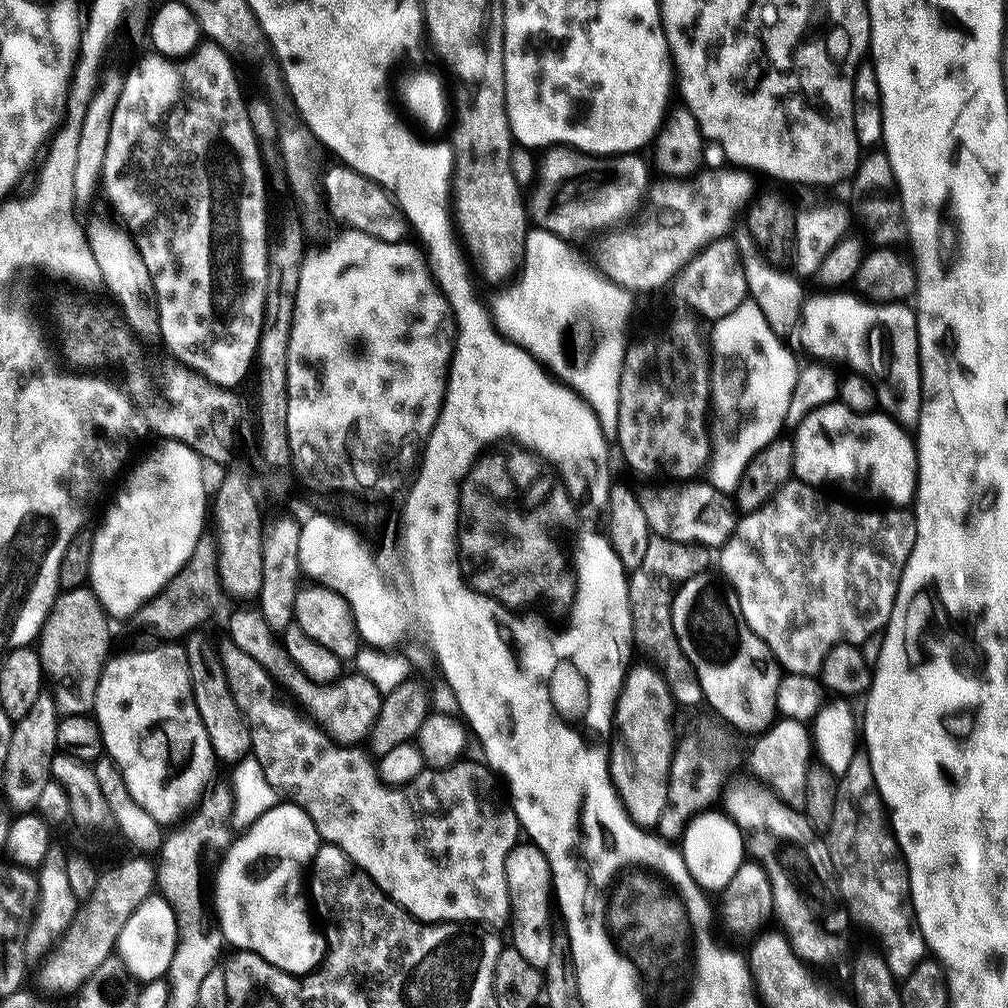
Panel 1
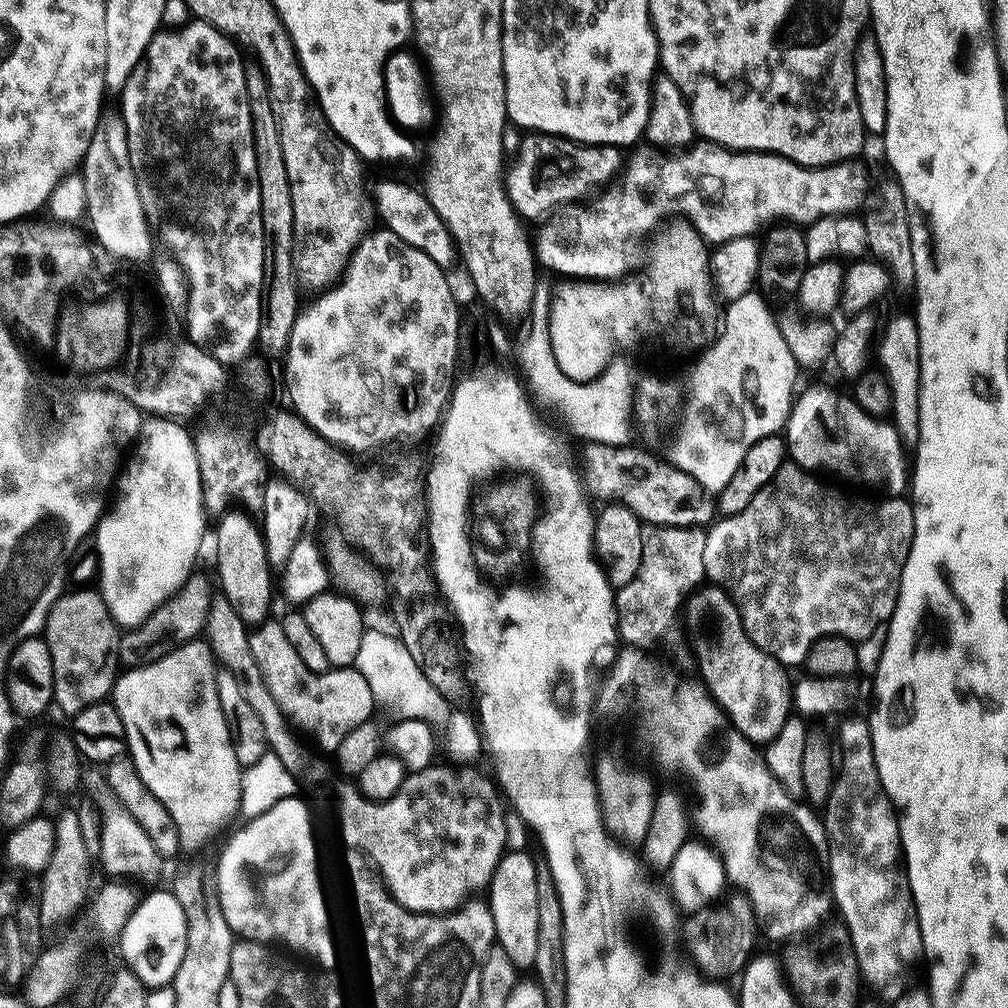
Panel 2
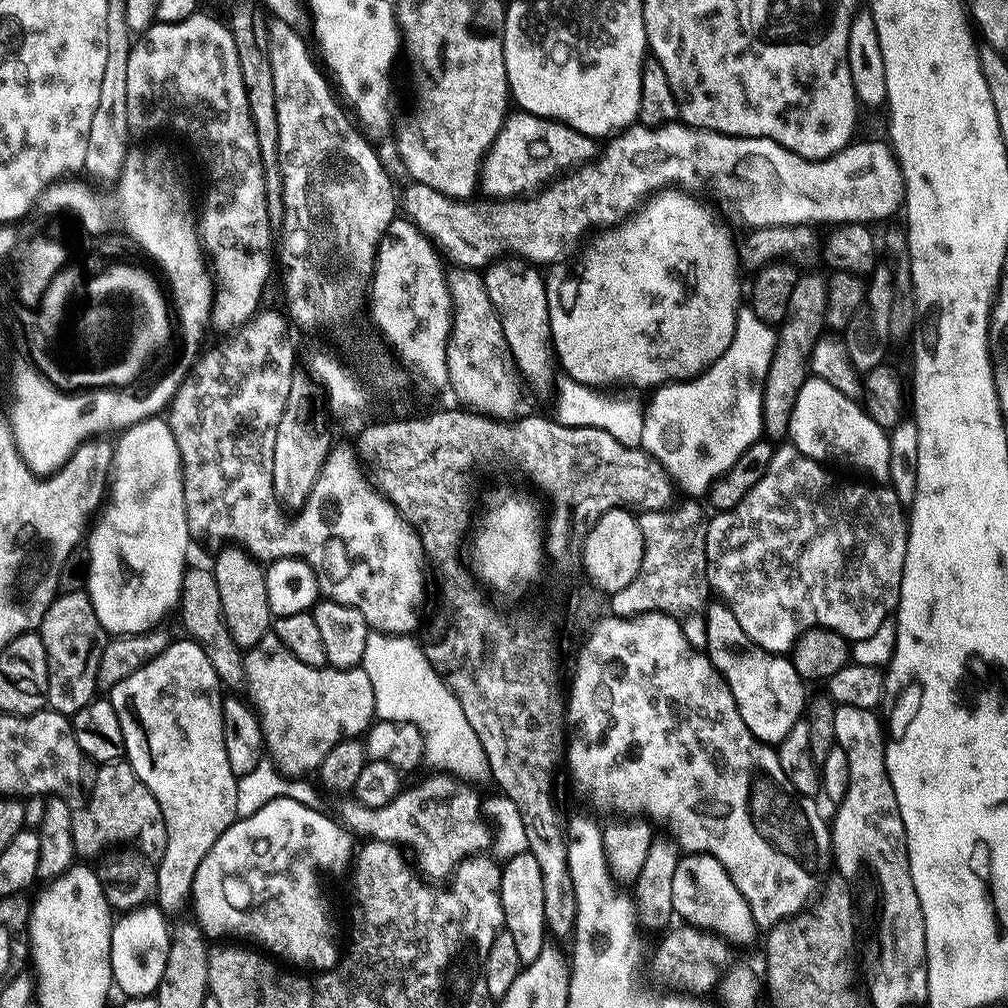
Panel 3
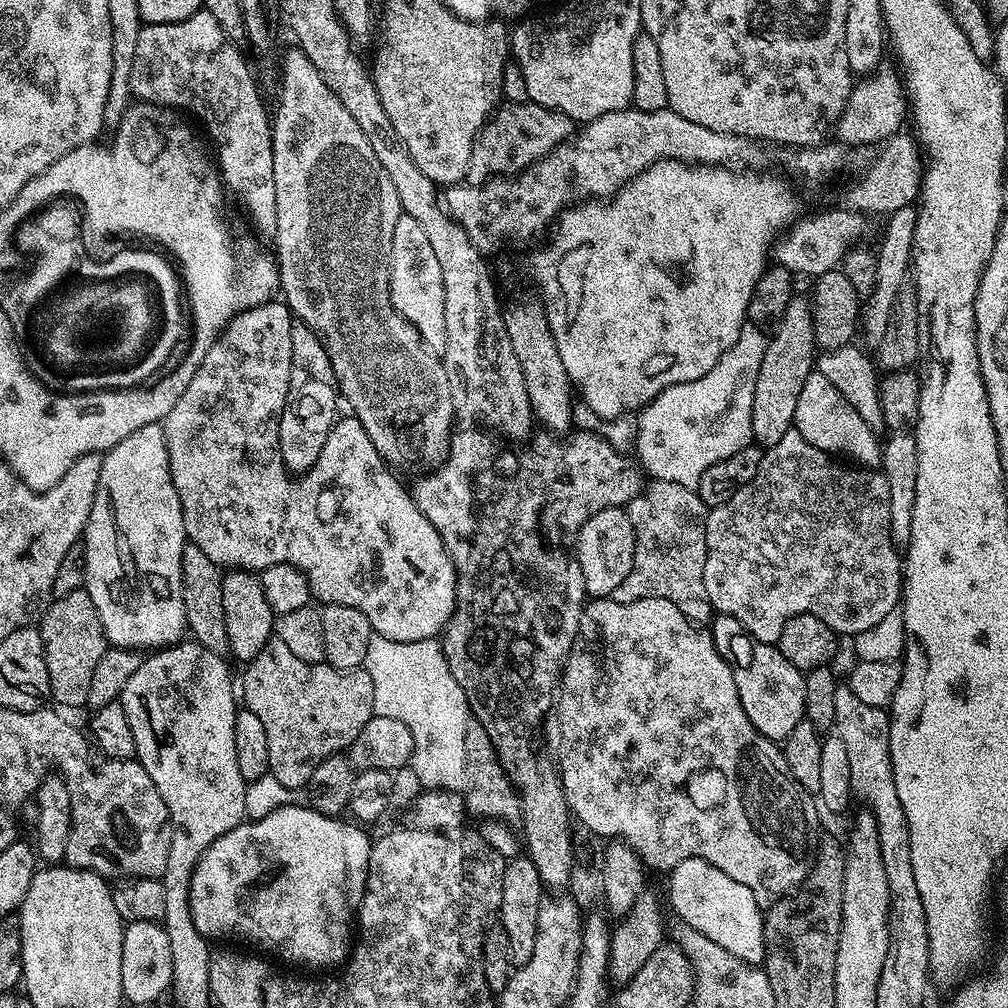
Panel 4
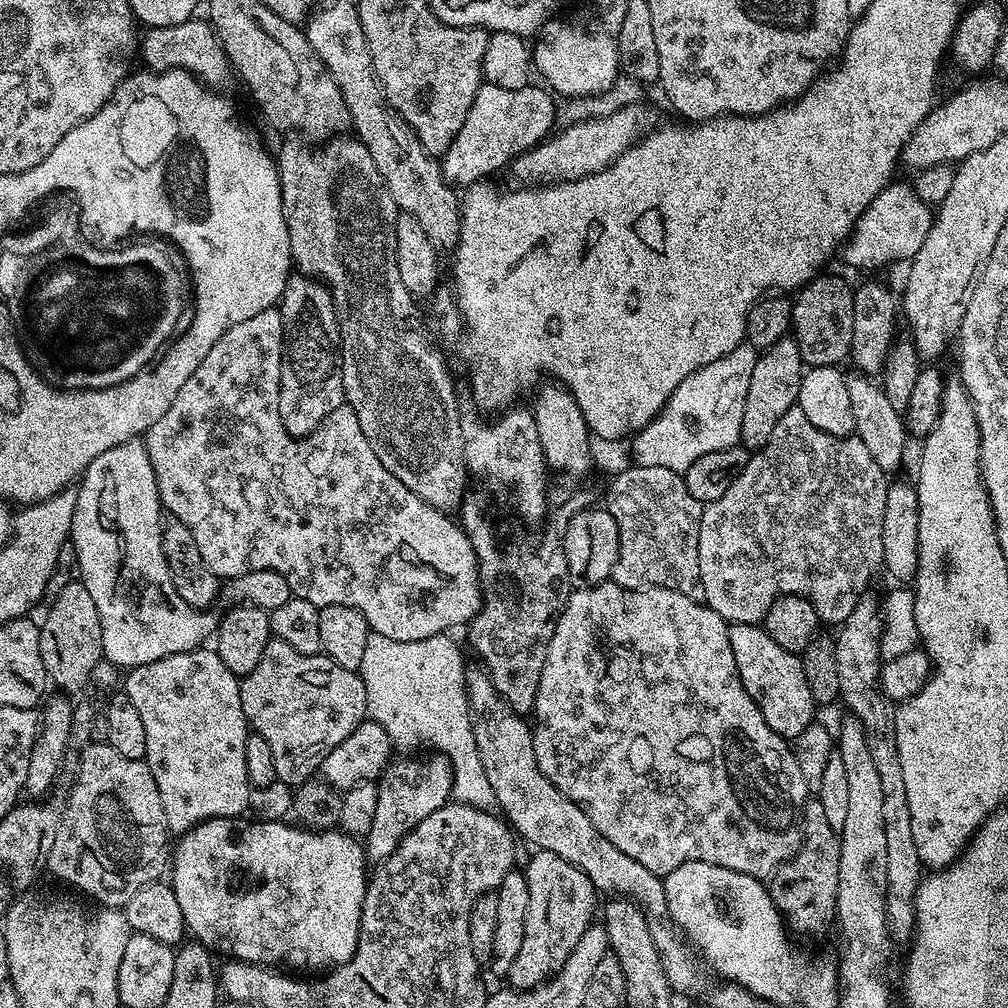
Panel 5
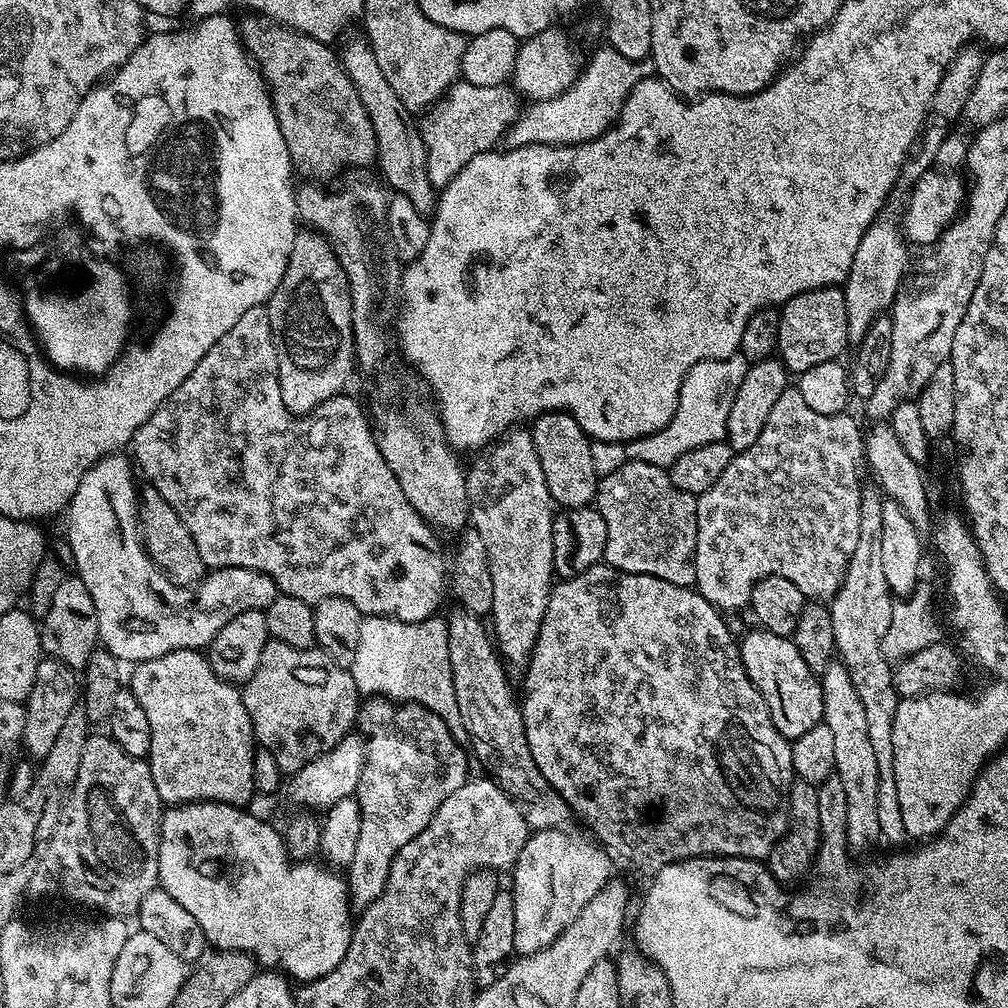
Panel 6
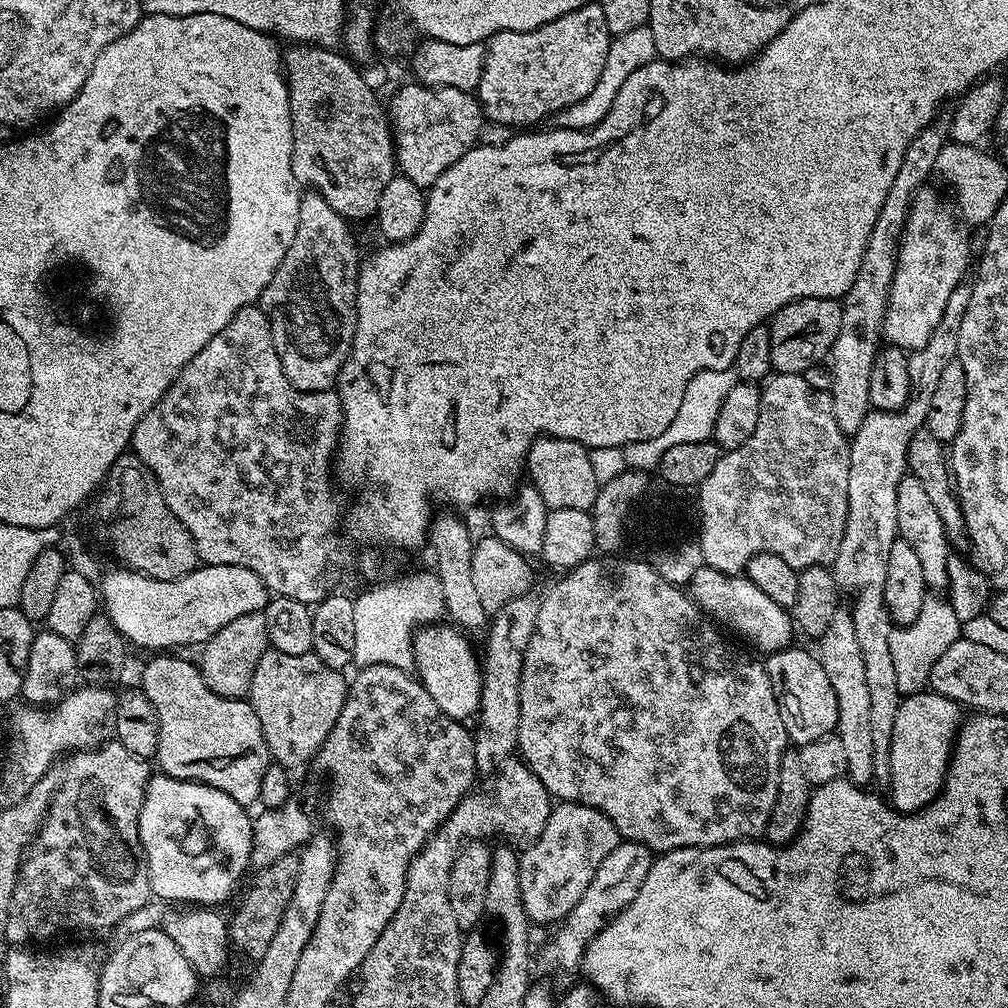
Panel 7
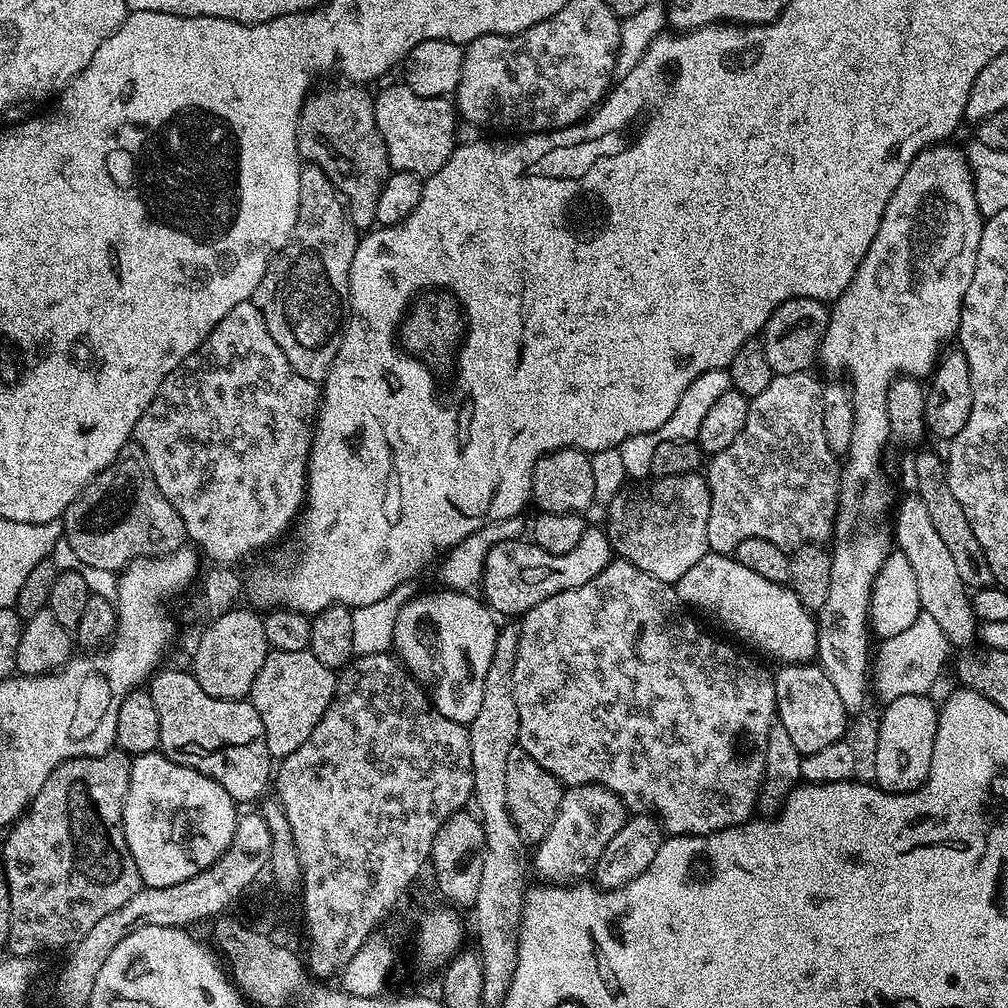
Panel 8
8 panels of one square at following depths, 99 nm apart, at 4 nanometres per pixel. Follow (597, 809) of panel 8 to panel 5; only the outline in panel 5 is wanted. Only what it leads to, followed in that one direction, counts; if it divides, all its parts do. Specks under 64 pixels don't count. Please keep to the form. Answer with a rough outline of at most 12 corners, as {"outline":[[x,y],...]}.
{"outline":[[536,850],[523,869],[530,910],[507,975],[543,984],[593,923],[598,889]]}

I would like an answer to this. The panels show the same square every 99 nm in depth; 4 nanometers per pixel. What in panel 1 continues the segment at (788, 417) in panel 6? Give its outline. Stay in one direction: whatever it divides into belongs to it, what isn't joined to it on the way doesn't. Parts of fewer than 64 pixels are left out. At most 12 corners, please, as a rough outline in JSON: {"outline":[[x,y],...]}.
{"outline":[[791,479],[718,571],[785,673],[887,625],[907,507]]}

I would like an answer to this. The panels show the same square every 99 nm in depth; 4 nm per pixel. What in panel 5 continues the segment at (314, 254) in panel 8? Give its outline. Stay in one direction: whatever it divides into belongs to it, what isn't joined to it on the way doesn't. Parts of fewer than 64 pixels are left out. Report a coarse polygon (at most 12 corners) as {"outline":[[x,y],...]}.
{"outline":[[289,275],[278,414],[308,436],[345,403],[331,291]]}

